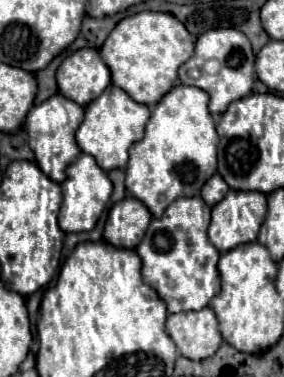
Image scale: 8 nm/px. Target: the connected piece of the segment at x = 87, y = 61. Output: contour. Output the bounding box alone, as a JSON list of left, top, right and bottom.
[57,47,111,107]

